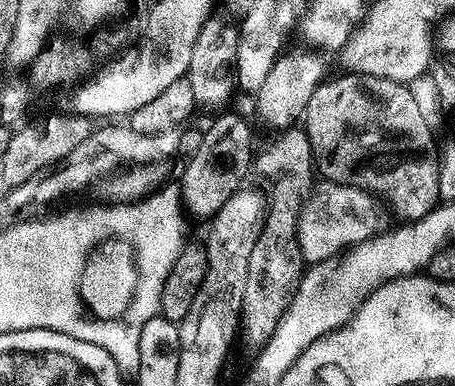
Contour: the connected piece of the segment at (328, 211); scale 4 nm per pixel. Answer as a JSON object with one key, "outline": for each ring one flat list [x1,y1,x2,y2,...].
{"outline":[[317,182,304,200,298,216,296,236,305,264,320,263,323,259,339,256,355,243,366,241,377,234,381,224,376,207,377,200,362,189,341,183]]}

